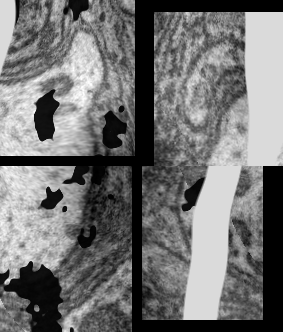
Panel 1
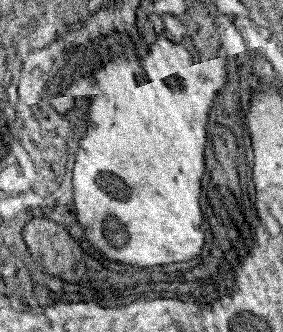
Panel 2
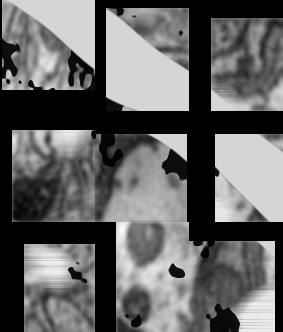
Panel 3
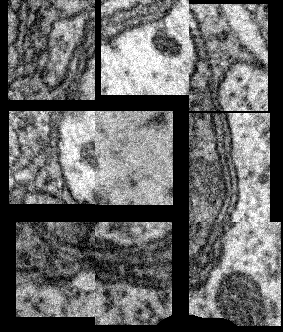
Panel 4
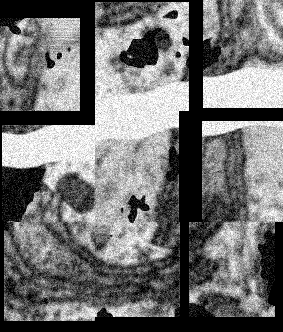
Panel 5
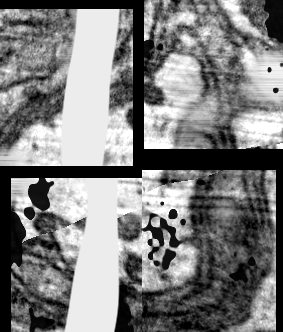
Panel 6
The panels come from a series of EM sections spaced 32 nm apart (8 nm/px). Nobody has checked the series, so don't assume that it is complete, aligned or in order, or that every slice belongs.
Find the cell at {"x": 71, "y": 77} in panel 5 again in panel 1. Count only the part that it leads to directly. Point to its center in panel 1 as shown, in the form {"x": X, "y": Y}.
{"x": 1, "y": 203}

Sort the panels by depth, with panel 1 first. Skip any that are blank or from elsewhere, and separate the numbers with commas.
1, 5, 3, 6, 2, 4

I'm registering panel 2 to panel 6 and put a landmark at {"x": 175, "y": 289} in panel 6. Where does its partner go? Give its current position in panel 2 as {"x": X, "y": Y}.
{"x": 182, "y": 264}

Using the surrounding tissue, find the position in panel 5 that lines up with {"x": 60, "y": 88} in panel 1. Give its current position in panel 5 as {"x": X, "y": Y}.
{"x": 163, "y": 45}

